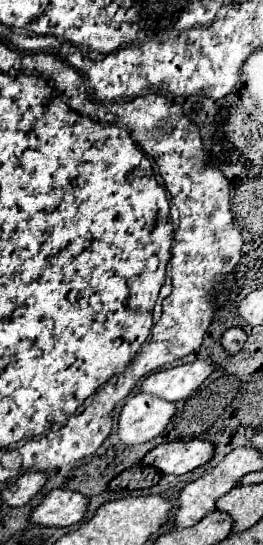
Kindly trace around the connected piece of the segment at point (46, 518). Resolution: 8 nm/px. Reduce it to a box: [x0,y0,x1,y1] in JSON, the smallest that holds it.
[30,490,90,526]

